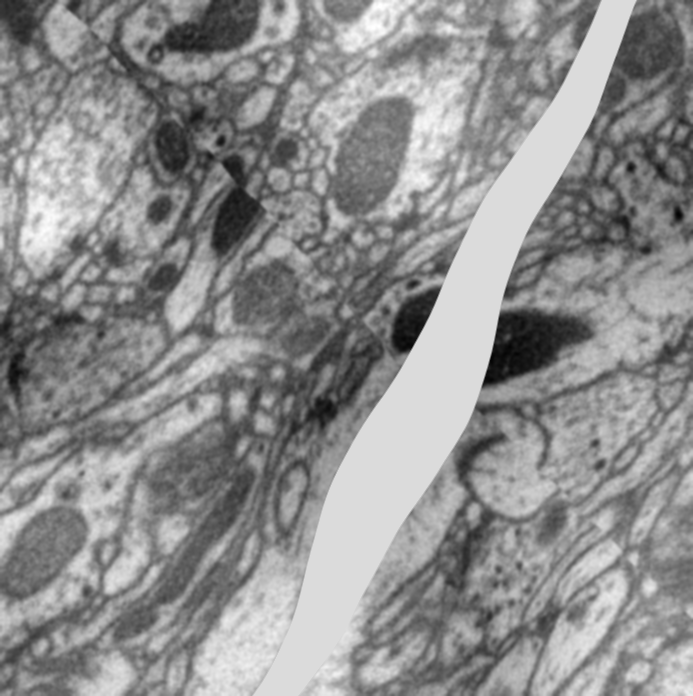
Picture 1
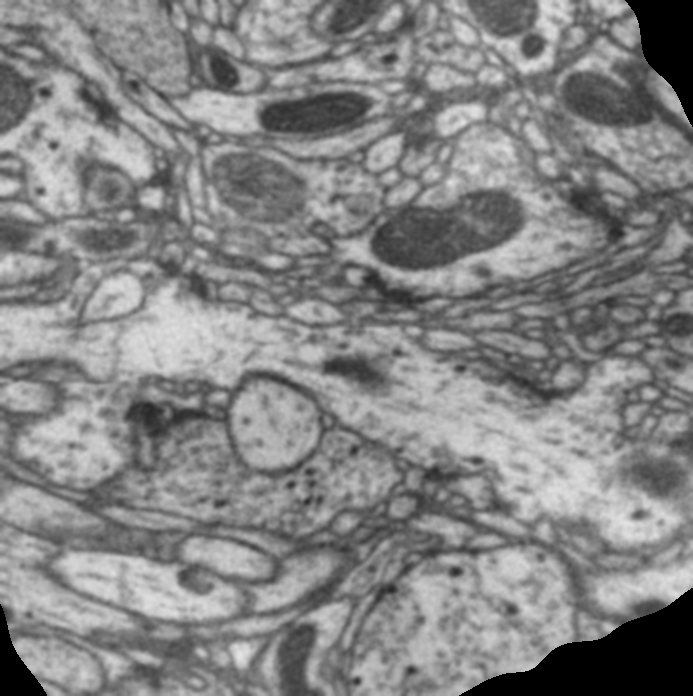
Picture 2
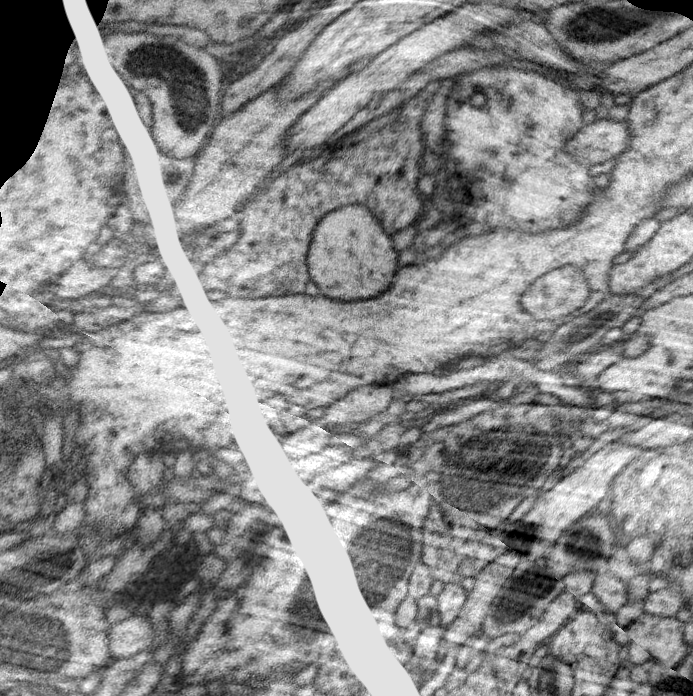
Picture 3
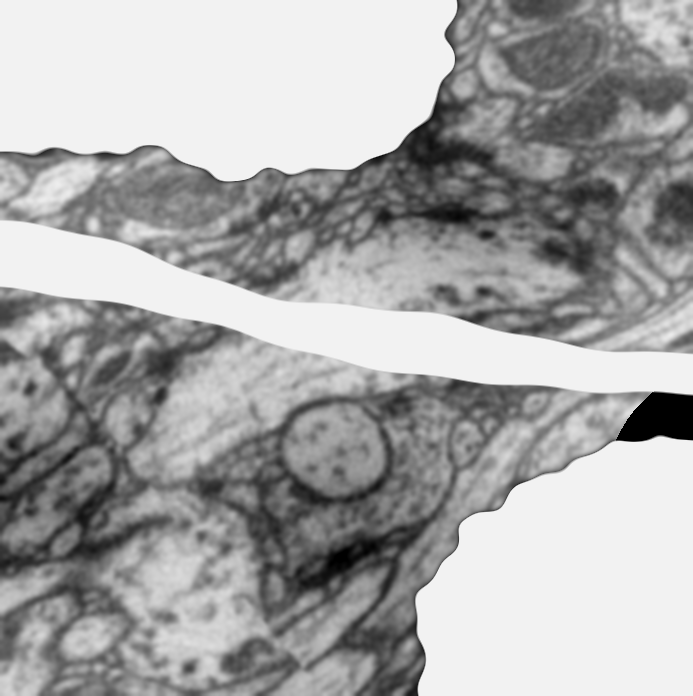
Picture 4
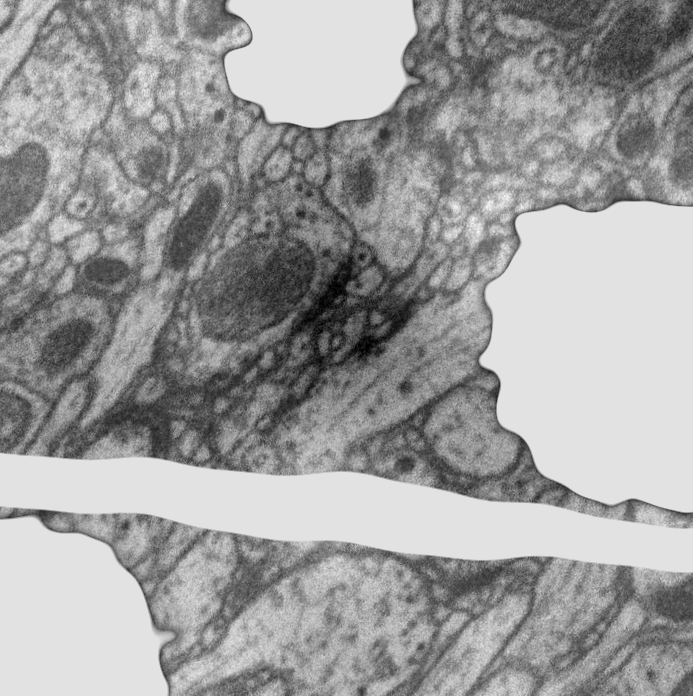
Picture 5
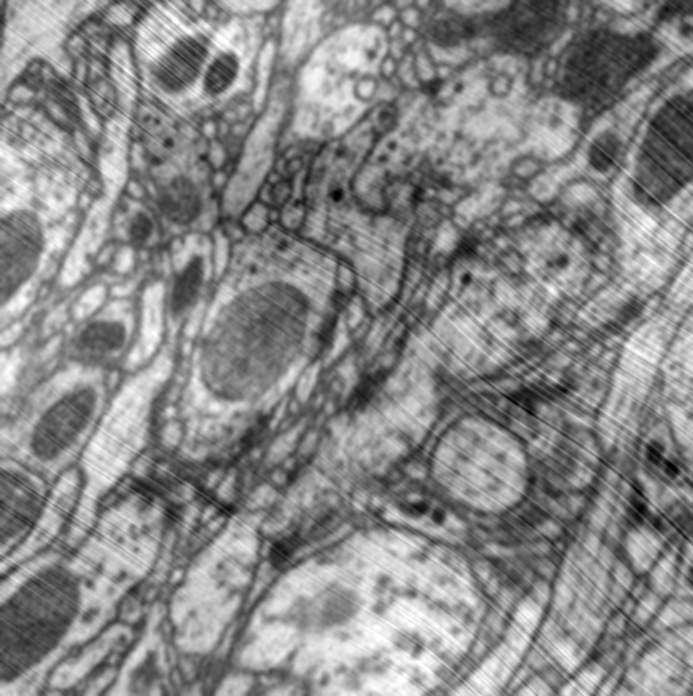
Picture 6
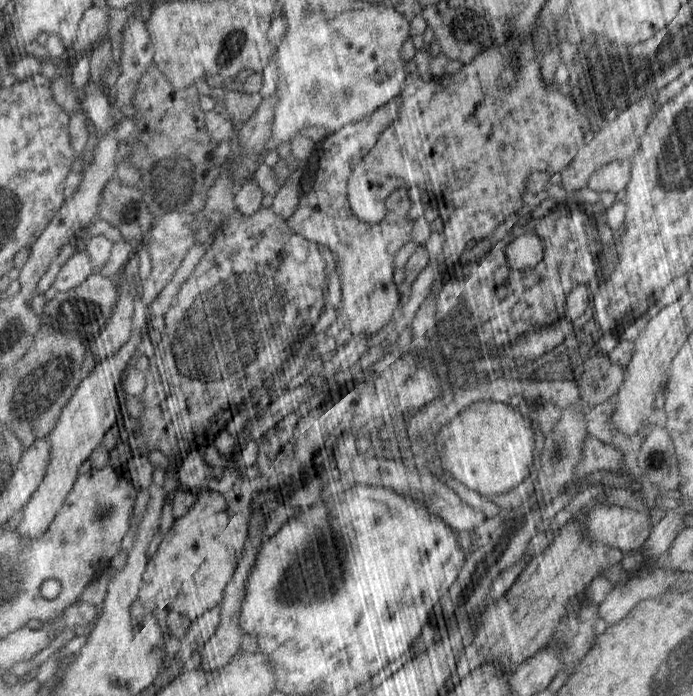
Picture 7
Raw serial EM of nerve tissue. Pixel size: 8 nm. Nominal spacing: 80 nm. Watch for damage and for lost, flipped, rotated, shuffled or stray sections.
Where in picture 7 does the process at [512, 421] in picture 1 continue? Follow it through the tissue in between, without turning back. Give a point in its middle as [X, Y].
[488, 447]

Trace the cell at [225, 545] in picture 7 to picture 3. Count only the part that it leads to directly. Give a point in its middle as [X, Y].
[677, 240]

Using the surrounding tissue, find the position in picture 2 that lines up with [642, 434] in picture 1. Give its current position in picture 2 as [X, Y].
[357, 516]

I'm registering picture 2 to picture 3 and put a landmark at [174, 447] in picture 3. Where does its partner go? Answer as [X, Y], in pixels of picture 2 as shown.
[527, 386]

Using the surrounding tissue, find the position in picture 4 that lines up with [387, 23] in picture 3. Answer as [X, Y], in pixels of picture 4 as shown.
[329, 673]

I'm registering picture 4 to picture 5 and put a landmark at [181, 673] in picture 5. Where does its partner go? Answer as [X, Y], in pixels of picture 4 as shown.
[15, 577]

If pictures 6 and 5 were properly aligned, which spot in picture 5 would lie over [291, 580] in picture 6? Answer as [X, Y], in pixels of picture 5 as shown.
[272, 590]

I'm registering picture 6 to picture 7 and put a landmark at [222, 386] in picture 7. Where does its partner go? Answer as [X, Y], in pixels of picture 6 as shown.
[256, 402]

